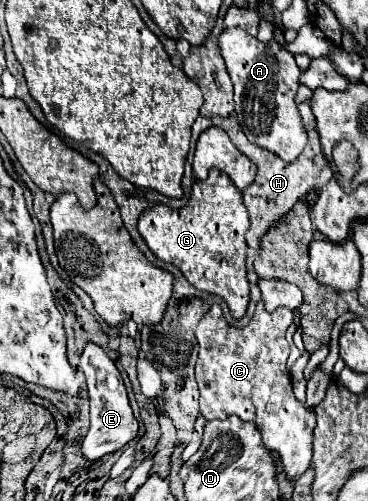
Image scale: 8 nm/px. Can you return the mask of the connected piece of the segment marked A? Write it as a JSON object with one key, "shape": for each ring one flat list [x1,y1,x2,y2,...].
{"shape":[[240,27,224,29,218,43,234,83,234,103,242,131,254,145,276,153,284,161,294,161,308,143,308,133,294,101,300,85,294,55,276,41,262,43]]}

